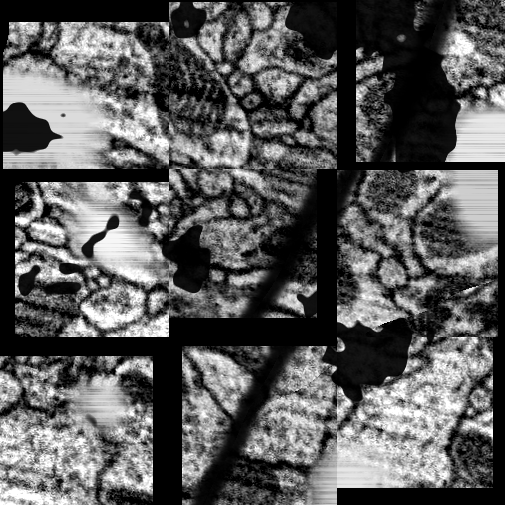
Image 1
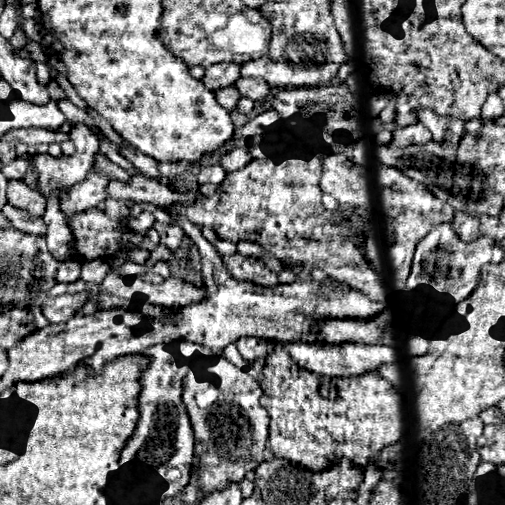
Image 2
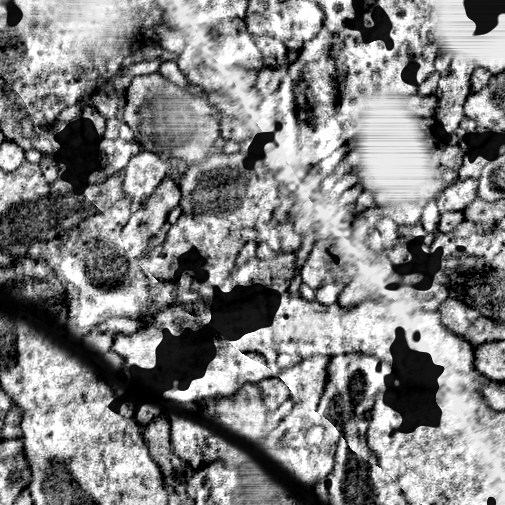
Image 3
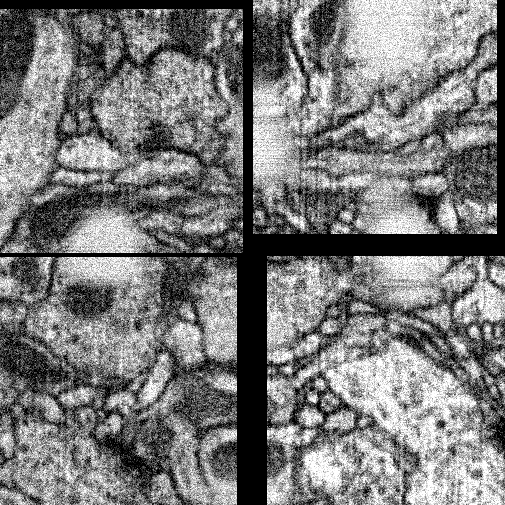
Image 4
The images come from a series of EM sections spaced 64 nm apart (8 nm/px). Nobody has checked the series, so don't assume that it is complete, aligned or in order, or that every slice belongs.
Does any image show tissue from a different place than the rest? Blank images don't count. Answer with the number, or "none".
none

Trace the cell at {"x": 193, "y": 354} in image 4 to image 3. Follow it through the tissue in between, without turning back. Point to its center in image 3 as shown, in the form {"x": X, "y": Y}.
{"x": 135, "y": 238}

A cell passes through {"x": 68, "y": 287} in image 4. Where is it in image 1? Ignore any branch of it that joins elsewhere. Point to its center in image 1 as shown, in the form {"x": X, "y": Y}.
{"x": 394, "y": 186}

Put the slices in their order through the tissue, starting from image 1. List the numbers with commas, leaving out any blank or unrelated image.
1, 3, 2, 4

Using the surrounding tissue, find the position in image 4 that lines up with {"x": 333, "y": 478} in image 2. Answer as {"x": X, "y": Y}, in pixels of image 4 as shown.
{"x": 147, "y": 47}

